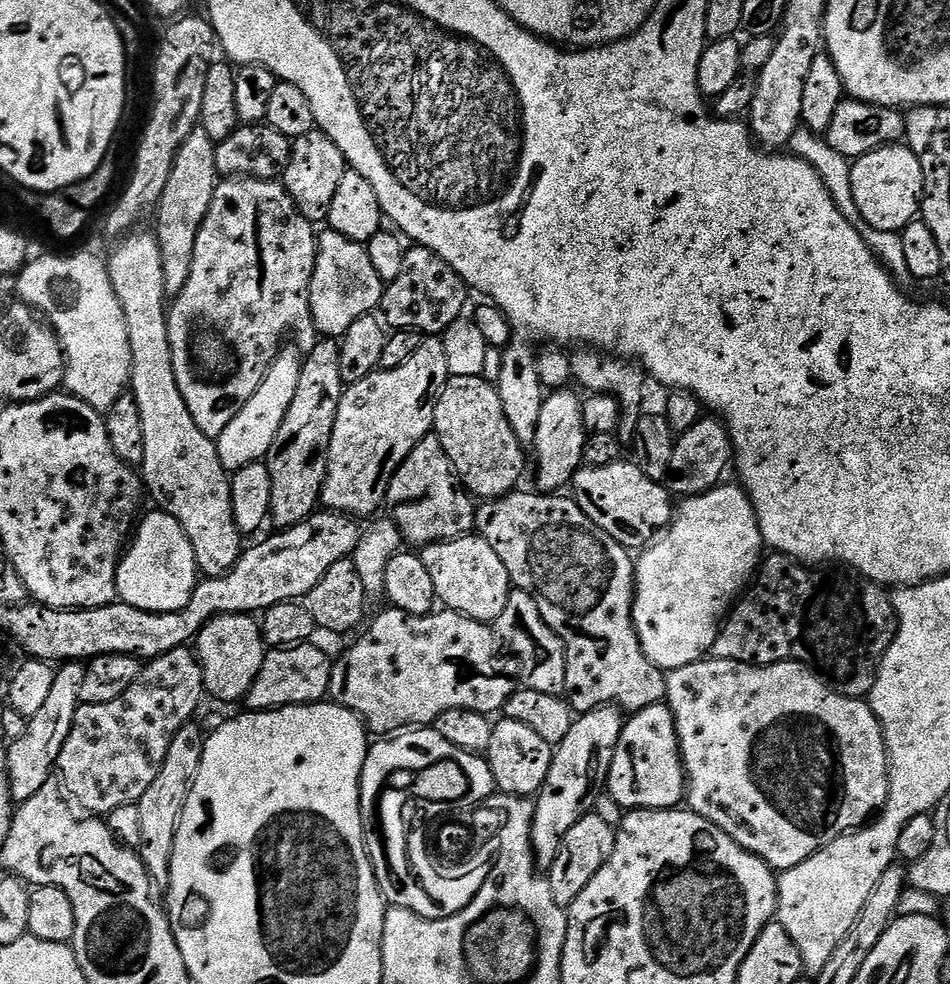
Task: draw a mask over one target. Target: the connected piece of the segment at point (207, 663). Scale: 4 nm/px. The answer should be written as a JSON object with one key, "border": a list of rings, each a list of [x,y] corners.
{"border":[[[226,613],[214,617],[194,639],[194,651],[200,659],[202,674],[204,675],[204,690],[209,697],[216,700],[240,700],[247,697],[250,686],[254,684],[254,678],[258,676],[258,670],[262,670],[262,662],[266,645],[264,635],[260,632],[260,620],[255,615],[238,613]]]}

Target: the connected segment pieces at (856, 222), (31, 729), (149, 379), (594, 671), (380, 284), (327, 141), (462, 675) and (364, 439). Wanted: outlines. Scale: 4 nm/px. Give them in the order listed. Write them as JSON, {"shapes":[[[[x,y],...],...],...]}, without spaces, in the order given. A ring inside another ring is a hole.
{"shapes":[[[[803,126],[797,128],[797,130],[792,133],[790,142],[786,145],[786,148],[795,158],[804,160],[808,165],[813,166],[828,192],[830,192],[830,196],[842,216],[860,233],[863,240],[867,242],[867,246],[879,258],[883,267],[891,273],[893,280],[895,280],[900,287],[909,287],[909,285],[913,283],[913,279],[910,270],[906,266],[906,257],[903,254],[901,236],[897,232],[874,230],[859,214],[857,203],[854,202],[853,198],[853,184],[850,182],[852,169],[849,159],[844,155],[838,154],[837,151],[829,147],[825,139],[822,139],[819,135],[816,135]]],[[[80,662],[61,663],[56,668],[54,687],[50,689],[46,703],[39,708],[38,714],[28,717],[26,734],[7,745],[10,794],[17,805],[34,798],[34,794],[38,794],[38,790],[42,790],[42,786],[46,786],[53,779],[58,754],[62,754],[62,746],[74,726],[74,714],[80,709],[84,669],[85,665]]],[[[140,231],[127,233],[106,263],[126,318],[126,334],[130,334],[130,394],[138,402],[142,442],[146,446],[142,483],[156,499],[155,507],[170,514],[190,538],[197,569],[205,577],[222,576],[235,566],[242,551],[242,533],[234,522],[230,473],[218,458],[215,439],[198,430],[198,422],[186,410],[186,398],[178,390],[170,354],[160,243],[151,231]]],[[[513,490],[508,495],[501,496],[499,500],[481,503],[476,509],[475,531],[483,540],[490,542],[494,554],[498,554],[498,558],[502,558],[502,566],[506,566],[506,574],[510,574],[513,585],[519,591],[530,594],[534,598],[546,626],[550,626],[550,630],[554,630],[556,637],[564,643],[564,657],[566,658],[566,686],[564,692],[568,703],[572,706],[573,713],[589,712],[595,708],[601,708],[604,704],[615,704],[617,708],[631,714],[642,710],[646,706],[661,703],[668,691],[665,673],[658,666],[654,666],[654,662],[650,662],[650,658],[646,658],[632,621],[632,603],[636,597],[636,565],[633,553],[621,546],[614,538],[610,538],[610,534],[606,534],[606,530],[594,526],[594,522],[590,522],[590,518],[586,518],[586,514],[582,514],[582,510],[576,505],[571,495],[541,494],[536,490],[533,490],[533,492],[520,491]]],[[[324,230],[316,238],[316,261],[314,274],[310,278],[310,314],[317,333],[324,338],[339,338],[358,322],[358,318],[371,316],[379,309],[380,300],[384,296],[386,282],[378,278],[378,270],[370,263],[370,254],[361,241],[351,240],[342,234]]],[[[313,130],[292,141],[290,162],[282,169],[282,183],[296,203],[296,209],[305,218],[324,222],[330,214],[330,202],[334,202],[334,194],[338,191],[338,182],[342,182],[344,171],[346,161],[342,150],[338,150],[336,143],[327,134]]],[[[391,606],[385,609],[373,618],[372,625],[370,620],[355,637],[357,640],[349,646],[348,656],[335,657],[332,666],[331,699],[355,712],[373,733],[396,734],[417,726],[432,726],[442,713],[451,708],[499,713],[505,702],[515,694],[517,681],[512,681],[504,673],[504,664],[496,653],[498,637],[489,625],[447,610],[411,616]]],[[[424,338],[402,366],[380,368],[362,382],[345,387],[328,447],[328,473],[320,491],[325,509],[353,518],[375,517],[379,508],[381,511],[390,478],[416,443],[433,431],[436,399],[448,377],[442,340]]]]}

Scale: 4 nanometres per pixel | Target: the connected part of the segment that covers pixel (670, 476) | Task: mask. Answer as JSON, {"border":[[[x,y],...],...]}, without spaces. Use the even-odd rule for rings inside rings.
{"border":[[[712,414],[701,415],[699,422],[690,430],[675,437],[674,454],[670,454],[670,466],[666,477],[666,487],[673,497],[685,498],[702,495],[721,483],[724,471],[734,460],[732,439],[728,425],[723,419]]]}

